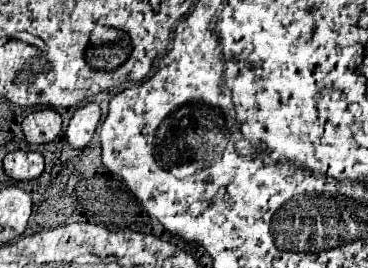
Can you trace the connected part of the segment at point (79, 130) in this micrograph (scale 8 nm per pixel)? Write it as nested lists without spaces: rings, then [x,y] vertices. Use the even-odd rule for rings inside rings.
[[[88,103],[88,105],[80,107],[72,115],[68,129],[66,129],[68,145],[72,149],[84,149],[90,143],[96,127],[98,127],[98,121],[100,121],[100,107],[96,103]]]

